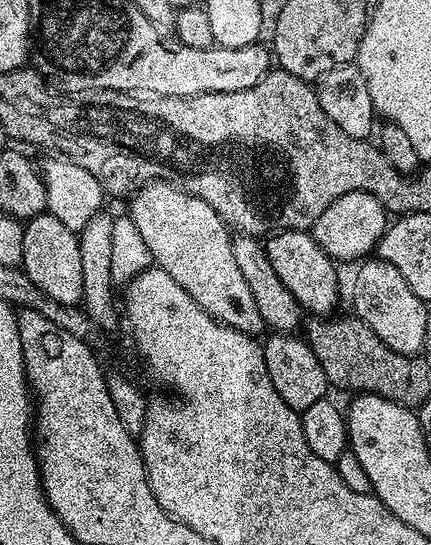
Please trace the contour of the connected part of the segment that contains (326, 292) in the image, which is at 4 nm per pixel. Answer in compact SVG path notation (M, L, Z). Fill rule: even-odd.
M276 231L266 240L269 265L281 277L285 289L293 293L293 297L304 312L315 317L327 317L339 303L339 275L335 272L336 260L327 255L327 251L317 245L314 234L306 231Z

